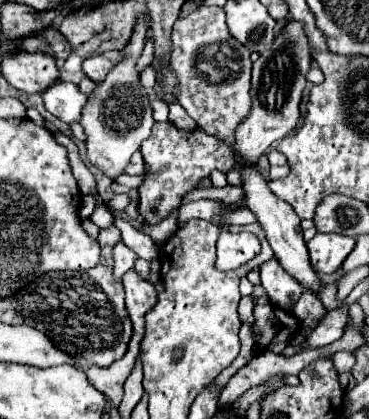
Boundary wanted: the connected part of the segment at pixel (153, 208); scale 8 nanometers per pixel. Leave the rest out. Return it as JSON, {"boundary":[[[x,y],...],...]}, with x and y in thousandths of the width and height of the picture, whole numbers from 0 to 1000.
{"boundary":[[[461,289],[417,294],[407,327],[379,351],[379,365],[396,384],[390,442],[379,446],[379,504],[390,527],[407,537],[434,532],[466,499],[488,494],[493,470],[520,456],[547,422],[564,422],[580,403],[612,413],[634,399],[629,356],[607,337],[591,337],[542,303],[499,313],[472,303]]]}

